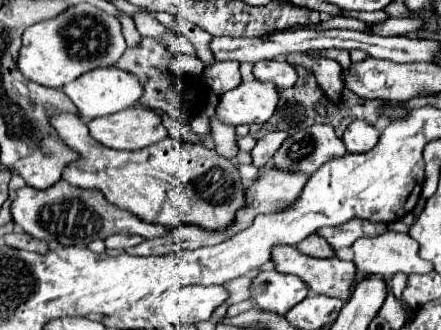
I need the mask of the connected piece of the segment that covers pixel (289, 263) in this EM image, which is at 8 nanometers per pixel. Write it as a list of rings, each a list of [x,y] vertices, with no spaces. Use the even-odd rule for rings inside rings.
[[[293,245],[273,247],[271,261],[277,271],[299,277],[309,287],[309,291],[337,297],[337,299],[349,297],[349,287],[357,271],[351,261],[341,261],[337,257],[315,259],[315,257],[303,255]]]

